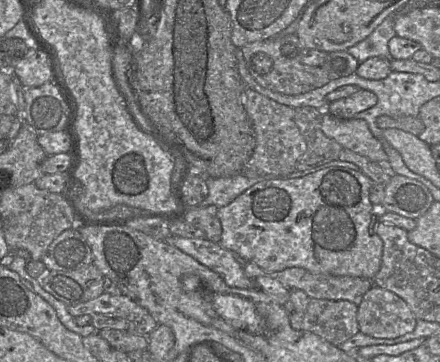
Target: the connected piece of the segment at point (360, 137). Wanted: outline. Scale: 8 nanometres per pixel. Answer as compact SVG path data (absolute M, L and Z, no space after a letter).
M325 111L321 128L327 137L343 148L365 156L373 162L388 159L381 142L372 134L364 119L342 119Z

